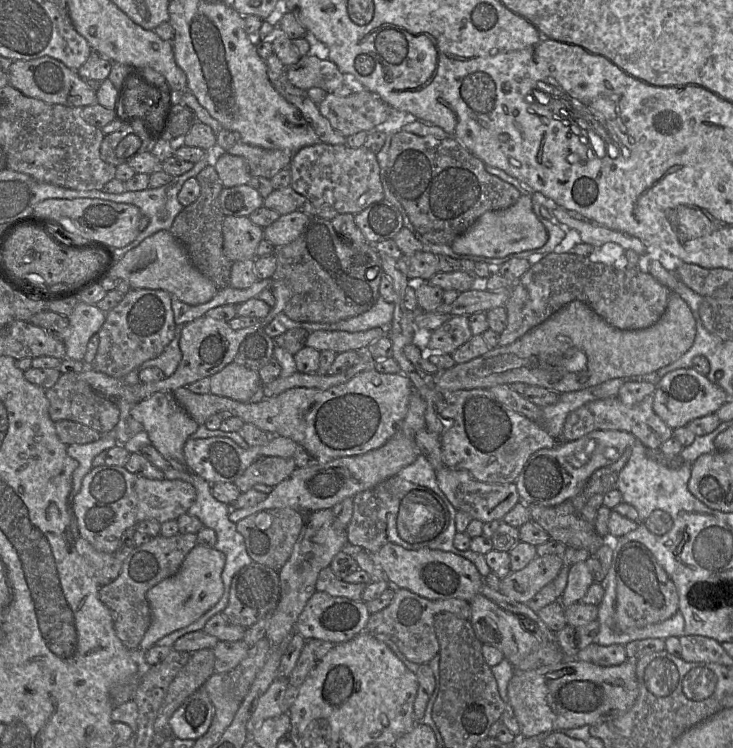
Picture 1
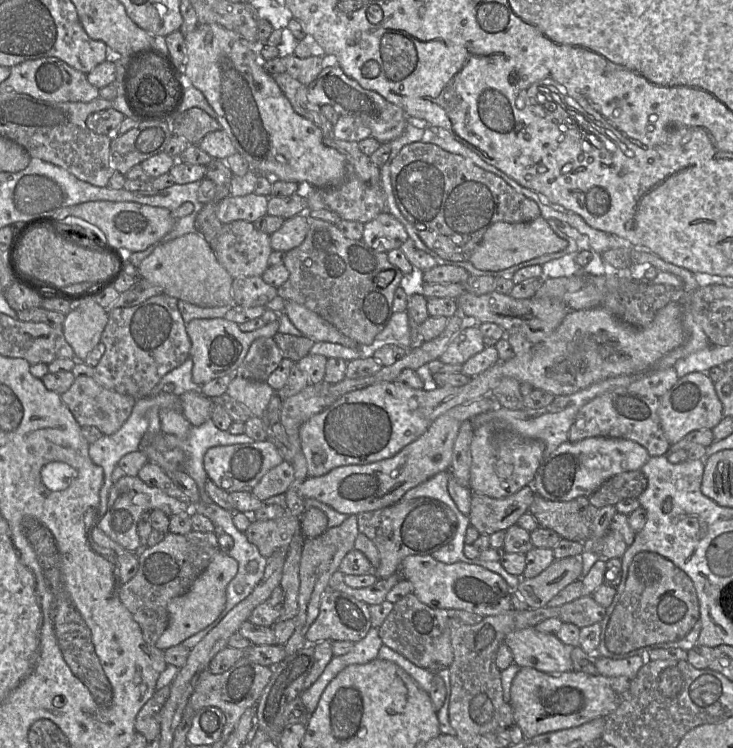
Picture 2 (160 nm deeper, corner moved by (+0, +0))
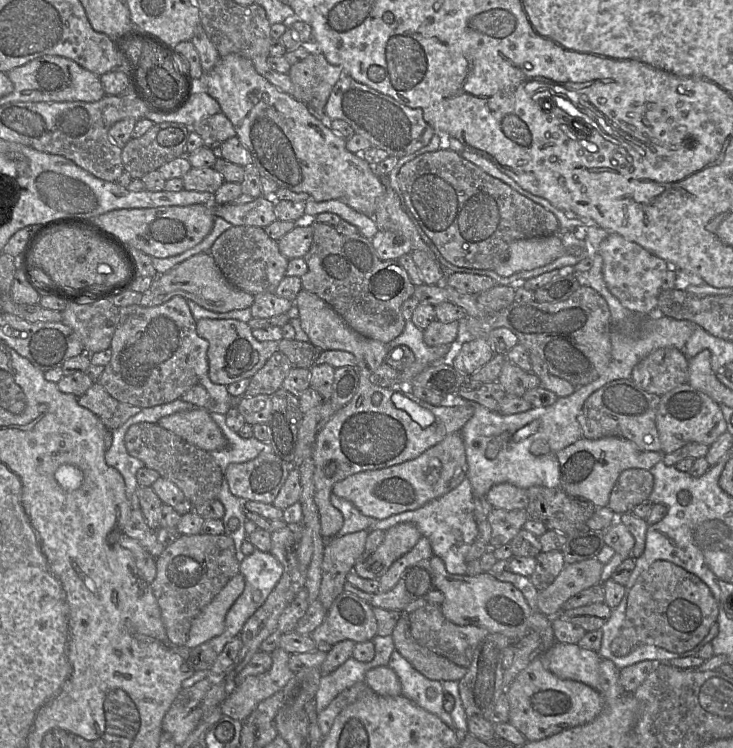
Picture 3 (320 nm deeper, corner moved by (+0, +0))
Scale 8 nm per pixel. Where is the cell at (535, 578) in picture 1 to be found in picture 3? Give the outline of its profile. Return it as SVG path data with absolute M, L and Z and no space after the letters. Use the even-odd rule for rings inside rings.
M597 559L566 564L547 588L538 591L539 611L547 617L558 616L570 597L593 585L601 584L603 567L604 564Z

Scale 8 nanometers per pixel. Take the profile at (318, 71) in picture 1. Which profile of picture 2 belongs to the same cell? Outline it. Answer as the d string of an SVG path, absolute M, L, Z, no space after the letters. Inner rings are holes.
M339 66L323 68L318 77L307 86L307 95L308 100L315 105L331 105L339 115L358 119L371 130L371 136L381 144L399 138L407 125L408 115L402 108L387 101L375 91L362 88Z

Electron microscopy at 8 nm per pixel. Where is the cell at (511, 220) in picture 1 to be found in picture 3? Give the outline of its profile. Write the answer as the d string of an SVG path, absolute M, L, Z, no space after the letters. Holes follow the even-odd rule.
M559 234L522 239L510 245L507 259L500 263L494 272L508 277L520 271L544 266L566 254L577 256L580 254L580 248L576 246L566 248Z

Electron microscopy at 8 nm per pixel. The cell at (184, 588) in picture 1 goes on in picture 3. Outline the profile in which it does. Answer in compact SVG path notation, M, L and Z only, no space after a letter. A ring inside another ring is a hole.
M241 573L234 576L213 600L193 620L185 646L194 648L220 635L225 627L226 614L245 587Z

